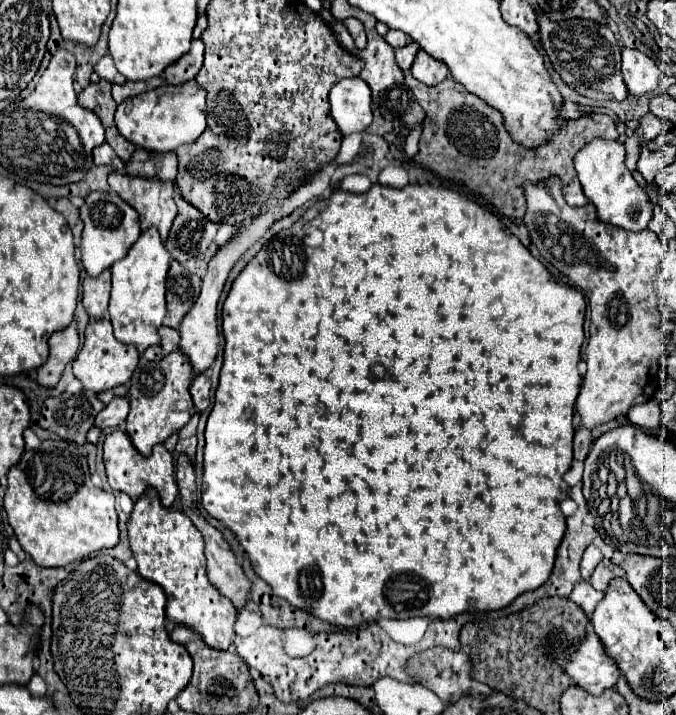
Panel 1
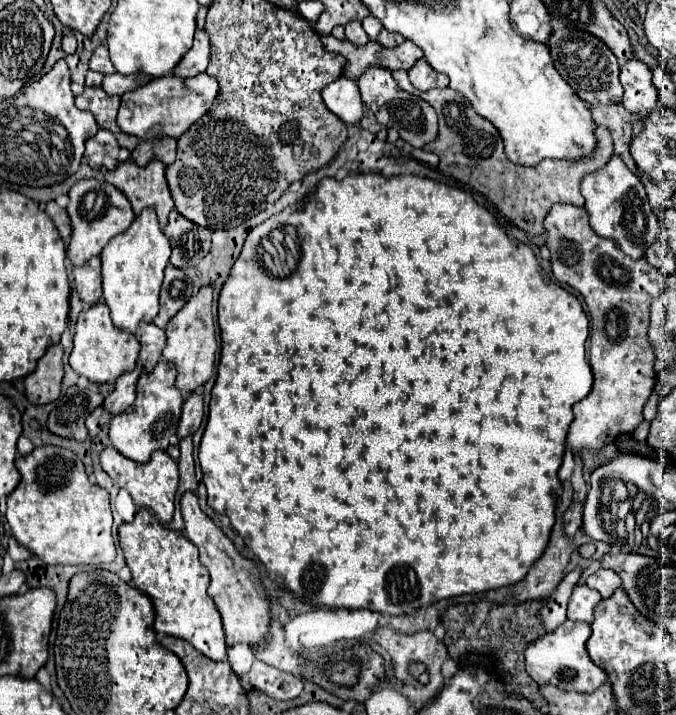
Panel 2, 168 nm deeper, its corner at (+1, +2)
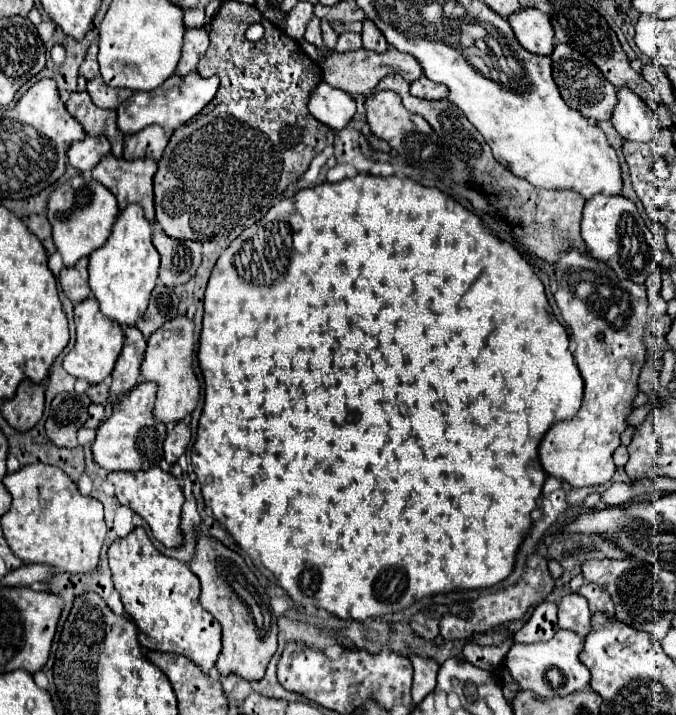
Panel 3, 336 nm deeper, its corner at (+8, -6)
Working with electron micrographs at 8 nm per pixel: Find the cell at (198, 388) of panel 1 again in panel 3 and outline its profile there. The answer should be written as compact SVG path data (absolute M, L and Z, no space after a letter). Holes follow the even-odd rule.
M178 422L168 430L168 436L164 440L164 458L168 464L178 462L178 458L186 452L190 438L190 428L184 422Z

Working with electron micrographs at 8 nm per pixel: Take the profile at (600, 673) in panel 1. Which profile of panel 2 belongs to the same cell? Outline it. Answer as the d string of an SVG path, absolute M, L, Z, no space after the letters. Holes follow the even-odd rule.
M565 620L555 632L529 644L525 650L527 674L541 686L553 684L561 690L575 690L575 692L585 692L585 694L595 692L601 684L607 682L607 672L603 668L595 666L587 654L585 644L587 644L589 632L591 632L591 628L587 622Z

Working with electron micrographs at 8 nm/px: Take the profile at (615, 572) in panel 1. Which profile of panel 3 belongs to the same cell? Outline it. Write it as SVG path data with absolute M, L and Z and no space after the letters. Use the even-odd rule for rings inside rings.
M582 584L580 590L578 590L580 596L584 596L590 604L590 612L602 612L608 616L608 620L614 620L614 606L612 606L612 600L608 598L608 594L598 588L596 584Z

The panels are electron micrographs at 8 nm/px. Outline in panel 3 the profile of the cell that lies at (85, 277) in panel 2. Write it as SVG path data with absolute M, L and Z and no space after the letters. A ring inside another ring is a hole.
M80 258L72 268L62 268L60 270L60 286L62 292L72 304L76 306L80 300L90 296L90 286L88 286L88 258Z

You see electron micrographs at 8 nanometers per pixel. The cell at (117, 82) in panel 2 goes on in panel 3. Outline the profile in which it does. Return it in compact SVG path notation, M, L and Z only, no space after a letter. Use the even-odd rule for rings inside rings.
M100 76L88 80L88 86L86 86L92 102L98 106L98 108L118 108L120 100L118 100L118 90L116 88L110 88L108 84L104 84L104 80Z

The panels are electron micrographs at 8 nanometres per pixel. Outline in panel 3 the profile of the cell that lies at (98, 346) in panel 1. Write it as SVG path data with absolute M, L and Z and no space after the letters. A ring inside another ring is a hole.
M94 296L82 300L74 308L74 322L76 322L76 344L64 358L64 370L74 378L84 378L90 384L100 384L112 374L114 362L124 346L124 332L120 324L116 324L116 320L108 320L108 316L100 312L98 300Z

